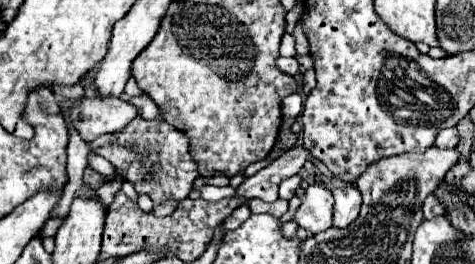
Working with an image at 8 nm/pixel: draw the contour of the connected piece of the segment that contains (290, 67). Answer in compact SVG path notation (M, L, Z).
M280 57L278 67L282 67L282 71L288 73L288 75L296 75L298 69L300 69L300 63L298 63L296 57Z

